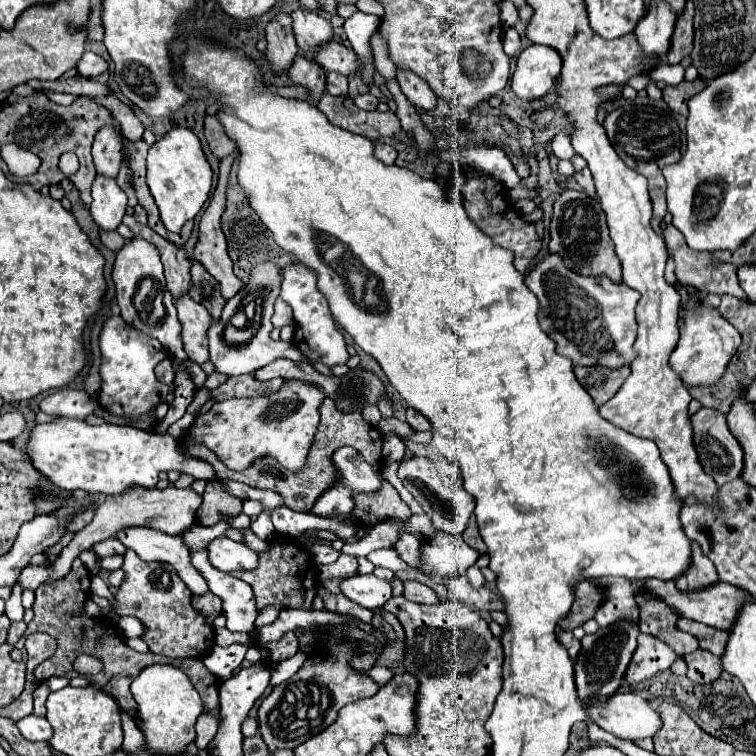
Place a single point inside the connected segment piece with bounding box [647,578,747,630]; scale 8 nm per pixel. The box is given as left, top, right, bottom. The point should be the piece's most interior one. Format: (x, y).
(716, 606)

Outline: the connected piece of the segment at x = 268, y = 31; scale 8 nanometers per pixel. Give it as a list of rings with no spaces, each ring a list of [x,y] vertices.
[[[279,10],[265,28],[265,38],[269,42],[267,44],[267,58],[273,64],[275,72],[289,68],[293,58],[299,52],[291,24],[293,24],[291,16],[287,12]]]

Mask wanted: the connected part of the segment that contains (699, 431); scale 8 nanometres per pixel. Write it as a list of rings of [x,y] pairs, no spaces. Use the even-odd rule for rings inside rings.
[[[701,408],[695,416],[691,416],[691,424],[693,424],[693,432],[695,432],[693,440],[695,440],[695,448],[699,452],[699,462],[705,468],[705,472],[711,474],[719,486],[733,482],[735,478],[741,478],[741,474],[743,474],[743,448],[739,446],[735,436],[729,432],[727,422],[725,422],[725,414],[717,412],[717,410]]]

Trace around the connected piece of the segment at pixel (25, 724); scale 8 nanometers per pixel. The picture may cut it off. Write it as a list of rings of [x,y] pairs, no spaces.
[[[25,716],[17,722],[17,728],[21,732],[23,738],[27,738],[29,742],[49,742],[51,740],[51,724],[47,722],[47,718],[41,718],[41,716]]]

